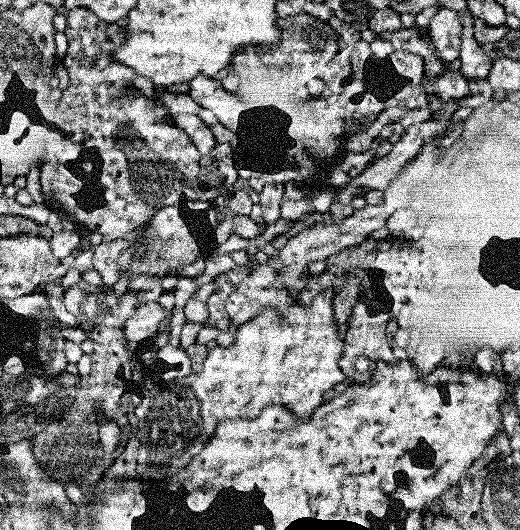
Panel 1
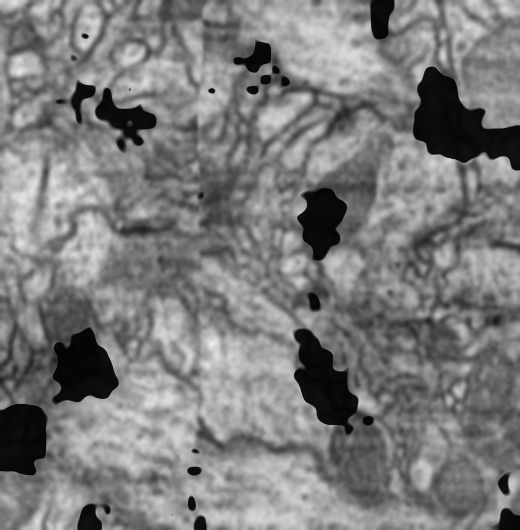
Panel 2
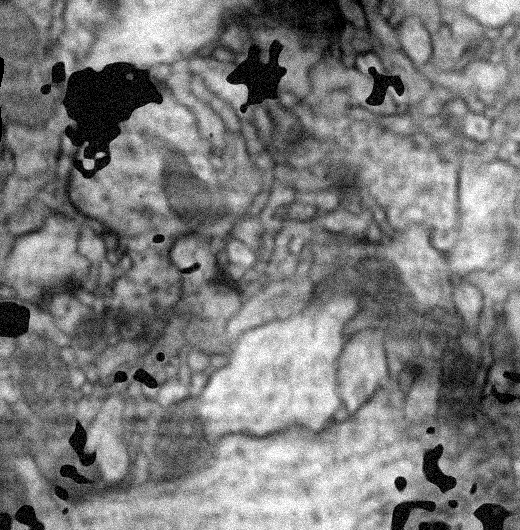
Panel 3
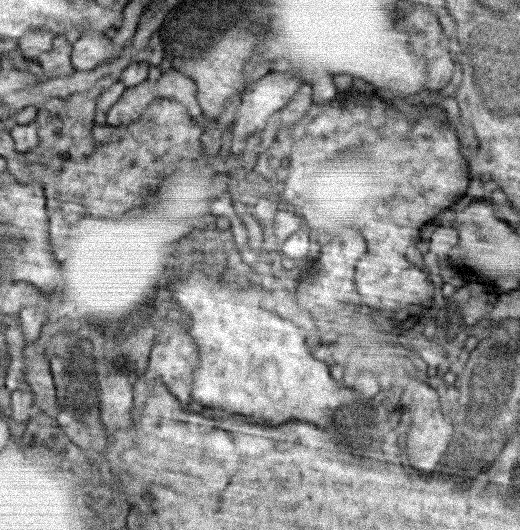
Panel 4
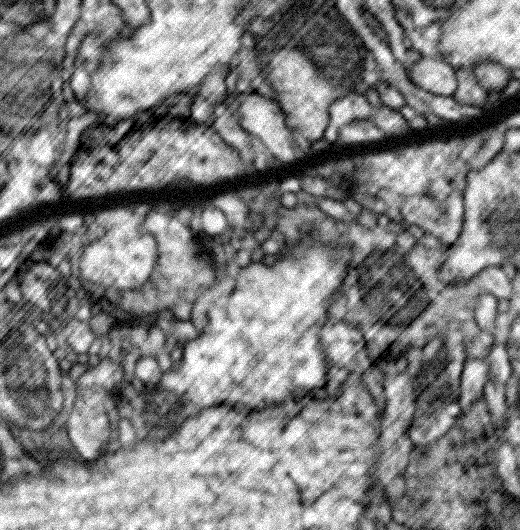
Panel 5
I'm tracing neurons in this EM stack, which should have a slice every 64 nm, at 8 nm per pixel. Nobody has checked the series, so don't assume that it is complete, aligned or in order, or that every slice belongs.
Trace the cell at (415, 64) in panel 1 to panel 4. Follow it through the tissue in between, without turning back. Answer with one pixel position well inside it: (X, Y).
(136, 74)

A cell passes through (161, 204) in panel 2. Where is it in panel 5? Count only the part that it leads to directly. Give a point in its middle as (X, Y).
(337, 210)

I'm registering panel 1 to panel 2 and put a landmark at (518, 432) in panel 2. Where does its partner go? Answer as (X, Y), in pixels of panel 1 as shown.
(14, 398)

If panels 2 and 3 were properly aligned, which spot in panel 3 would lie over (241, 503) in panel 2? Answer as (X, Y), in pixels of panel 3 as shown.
(294, 491)

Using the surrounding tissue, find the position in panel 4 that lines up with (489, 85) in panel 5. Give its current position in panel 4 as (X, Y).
(39, 57)

